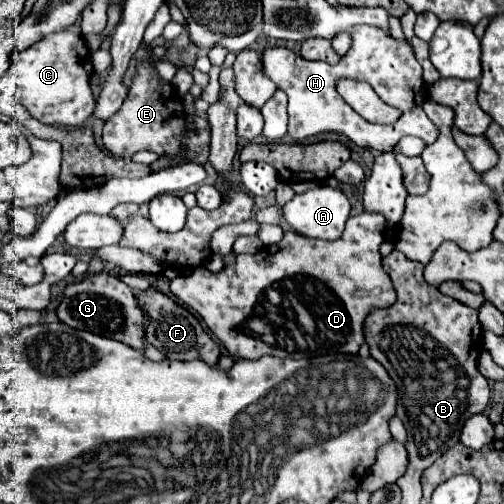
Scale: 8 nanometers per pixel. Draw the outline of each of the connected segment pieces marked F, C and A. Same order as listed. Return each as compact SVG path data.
M148 287L144 291L134 291L134 297L140 305L140 309L146 313L146 341L154 345L158 351L162 351L168 359L178 361L190 361L190 359L202 359L208 365L216 365L220 357L220 347L210 339L210 335L202 329L200 321L182 305L178 305L174 299L158 291L156 287Z
M58 31L40 39L26 51L12 53L10 71L16 75L18 99L30 111L32 117L46 125L82 127L94 111L94 97L90 87L92 63L90 49L82 35L72 31Z
M320 185L314 189L308 189L304 193L294 195L294 199L290 199L284 207L284 221L300 235L304 237L314 237L314 239L338 239L338 235L342 235L344 231L344 223L350 215L350 201L348 197L338 191L332 189L330 185Z

